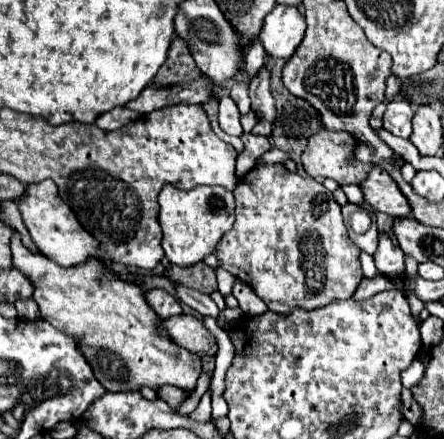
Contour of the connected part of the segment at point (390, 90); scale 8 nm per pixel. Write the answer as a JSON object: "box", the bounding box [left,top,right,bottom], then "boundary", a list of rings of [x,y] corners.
{"box":[385,75,401,102],"boundary":[[[390,75],[387,78],[385,98],[388,102],[393,101],[394,98],[398,95],[400,84],[401,84],[401,81],[394,75]]]}

